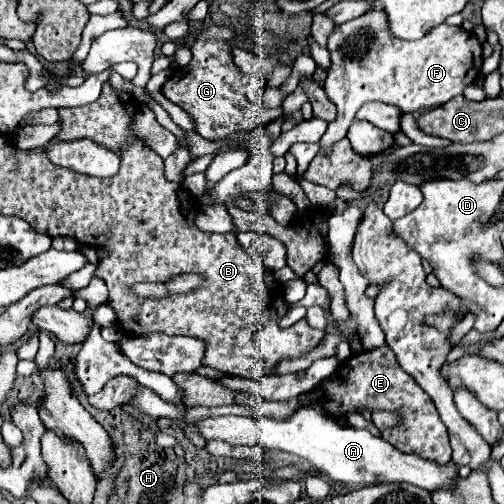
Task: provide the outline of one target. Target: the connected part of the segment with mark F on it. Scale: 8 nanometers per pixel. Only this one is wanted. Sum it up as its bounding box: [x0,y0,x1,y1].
[318,8,482,150]

